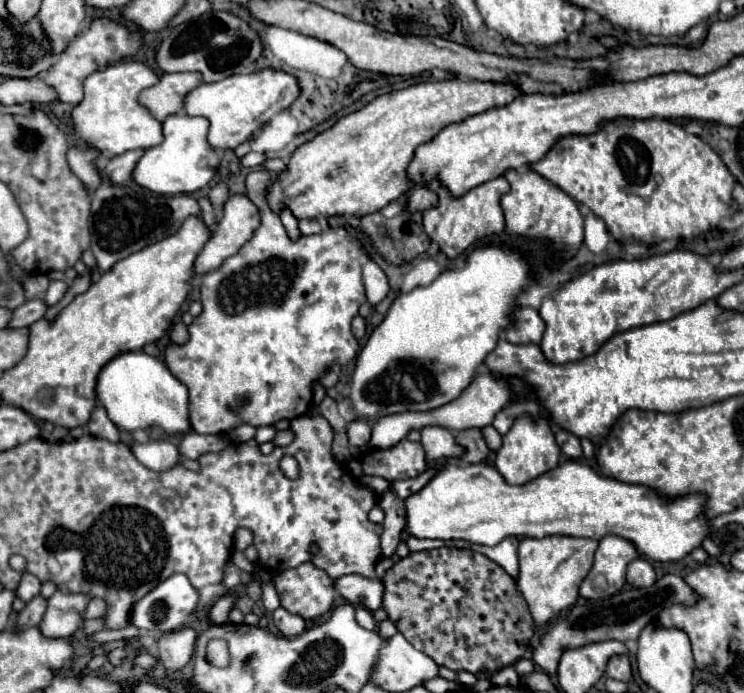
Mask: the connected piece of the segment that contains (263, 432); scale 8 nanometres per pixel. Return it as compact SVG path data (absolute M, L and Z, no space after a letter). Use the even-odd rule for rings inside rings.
M274 425L258 427L256 430L256 435L254 437L256 442L258 444L263 444L272 441L277 432L277 429L274 427Z

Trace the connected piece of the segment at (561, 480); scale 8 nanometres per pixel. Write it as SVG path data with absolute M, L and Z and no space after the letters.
M565 461L553 471L525 483L507 485L499 471L487 463L457 465L443 463L431 481L405 499L405 531L419 539L463 539L477 545L495 545L505 537L587 537L599 541L605 535L619 535L631 541L641 555L653 561L679 561L709 537L707 519L703 519L703 495L687 495L667 501L645 485L629 485L595 473L591 467L577 461Z

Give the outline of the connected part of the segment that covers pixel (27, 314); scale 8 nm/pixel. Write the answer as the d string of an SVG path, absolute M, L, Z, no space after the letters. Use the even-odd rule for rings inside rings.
M31 299L27 303L23 303L21 307L17 307L13 311L13 317L9 321L9 327L11 329L19 329L19 327L29 327L31 323L39 321L45 317L45 311L47 311L47 305L41 301L41 299Z

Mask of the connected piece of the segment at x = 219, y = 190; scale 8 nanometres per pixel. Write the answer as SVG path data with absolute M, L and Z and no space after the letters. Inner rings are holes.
M217 183L217 185L211 189L211 193L209 193L209 199L211 199L211 203L213 203L215 209L221 209L223 203L227 201L227 197L229 197L229 193L227 193L225 183Z

